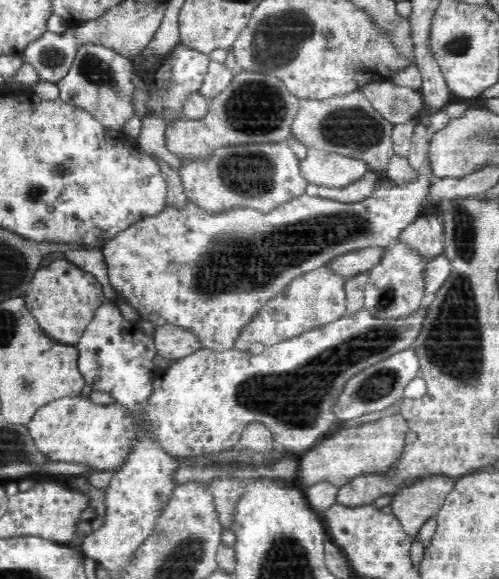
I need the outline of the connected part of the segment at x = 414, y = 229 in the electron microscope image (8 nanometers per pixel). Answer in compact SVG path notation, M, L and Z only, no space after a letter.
M432 215L418 216L397 240L422 257L430 260L438 257L444 252L442 219Z

